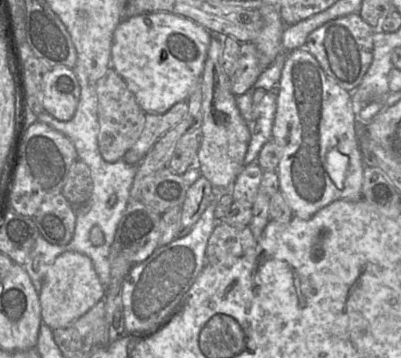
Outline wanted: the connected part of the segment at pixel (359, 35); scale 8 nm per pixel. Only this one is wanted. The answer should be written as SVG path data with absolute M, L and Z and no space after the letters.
M357 13L329 21L311 32L305 48L316 58L326 75L348 92L361 84L373 60L374 30Z

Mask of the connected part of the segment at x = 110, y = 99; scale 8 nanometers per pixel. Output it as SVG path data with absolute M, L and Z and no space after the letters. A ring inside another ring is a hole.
M108 67L98 80L96 93L99 124L98 149L104 161L114 163L123 159L125 153L138 140L145 125L145 113L124 80L112 67Z

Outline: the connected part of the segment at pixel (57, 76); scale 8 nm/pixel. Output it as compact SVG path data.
M55 66L43 82L45 112L60 121L69 121L75 114L80 98L80 85L71 68Z

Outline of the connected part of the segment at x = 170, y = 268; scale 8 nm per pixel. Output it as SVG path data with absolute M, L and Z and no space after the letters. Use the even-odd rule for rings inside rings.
M212 186L211 201L190 232L183 237L175 238L166 245L157 247L147 259L130 269L122 284L122 303L126 333L146 331L159 324L164 324L178 310L189 288L206 264L208 240L218 222L214 215L215 207L218 200L227 194L232 195L232 186L227 189Z

